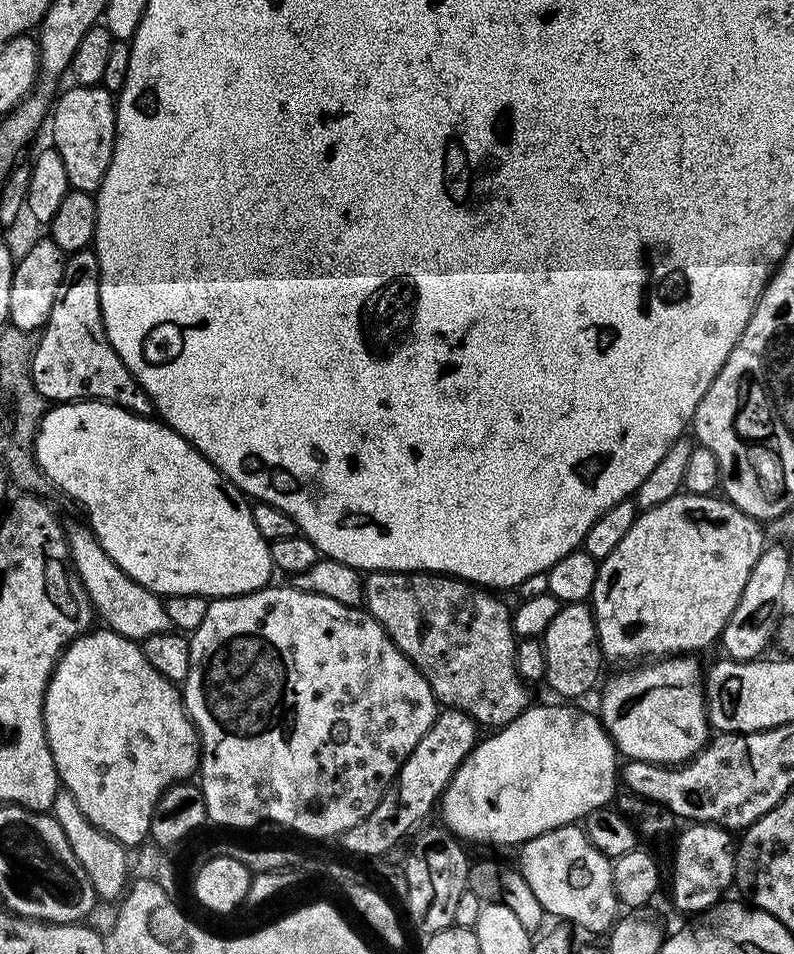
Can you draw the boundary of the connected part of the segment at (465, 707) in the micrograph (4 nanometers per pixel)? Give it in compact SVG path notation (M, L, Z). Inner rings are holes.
M370 572L364 576L363 607L388 631L394 646L414 662L444 708L465 712L477 725L485 724L488 730L504 728L529 708L529 685L516 668L518 637L512 630L512 612L499 595L443 574Z

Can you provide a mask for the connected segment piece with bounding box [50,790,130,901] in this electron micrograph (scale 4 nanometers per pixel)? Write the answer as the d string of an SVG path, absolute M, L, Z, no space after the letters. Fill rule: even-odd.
M63 790L57 792L50 814L54 818L54 822L58 822L58 826L62 826L62 834L66 834L66 842L70 842L70 850L74 850L74 858L78 858L78 862L82 862L82 870L86 870L86 878L90 878L97 897L101 901L115 901L117 898L123 897L130 884L130 875L128 876L130 865L127 862L128 848L114 838L110 838L110 834L98 830L98 826L94 826L94 822L90 822L90 818L86 818L86 814L82 814L82 810L78 806L78 798L74 798L74 794Z

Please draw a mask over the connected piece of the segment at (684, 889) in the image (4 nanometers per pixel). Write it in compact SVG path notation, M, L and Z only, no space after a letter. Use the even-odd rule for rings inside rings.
M689 823L684 833L681 831L675 837L676 849L672 852L672 904L680 912L696 912L692 914L703 914L709 908L716 907L721 903L724 891L733 887L736 875L736 848L734 847L734 836L729 829L720 828L716 824Z

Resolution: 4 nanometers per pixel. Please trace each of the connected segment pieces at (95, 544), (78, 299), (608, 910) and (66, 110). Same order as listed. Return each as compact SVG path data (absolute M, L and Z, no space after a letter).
M87 523L68 524L66 528L68 537L68 555L72 566L76 570L76 576L82 582L86 594L90 598L95 615L100 616L105 625L113 632L122 634L128 640L143 642L151 634L171 631L172 623L169 614L164 608L163 599L155 592L144 588L134 578L130 578L102 550L98 538L92 532Z
M91 247L71 253L64 261L62 286L58 286L54 310L50 310L48 323L39 333L36 353L32 355L32 377L38 394L42 394L49 402L66 404L77 400L100 400L103 404L113 404L136 416L153 415L152 400L146 394L146 390L142 390L134 374L126 370L126 362L118 358L114 346L110 346L110 338L106 338L100 305L100 267L96 253Z
M567 824L549 832L538 834L532 840L527 840L518 852L518 867L520 873L530 885L530 891L538 902L542 902L545 913L549 917L557 916L560 922L571 922L577 929L585 928L588 932L604 932L616 924L618 920L618 901L614 890L614 874L612 873L613 861L602 850L598 850L586 838L583 827L576 824Z
M71 86L60 97L55 97L50 108L50 124L52 120L51 147L61 155L69 178L69 189L78 192L97 192L102 186L102 178L106 178L106 170L112 161L112 151L116 141L116 110L113 93L107 92L103 86Z

